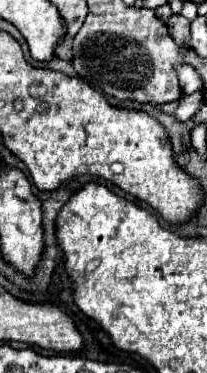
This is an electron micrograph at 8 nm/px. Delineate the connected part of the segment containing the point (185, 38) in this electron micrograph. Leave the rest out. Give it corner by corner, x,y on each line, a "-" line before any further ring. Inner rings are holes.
172,16
168,20
168,28
174,40
182,44
182,48
190,48
190,22
184,16

